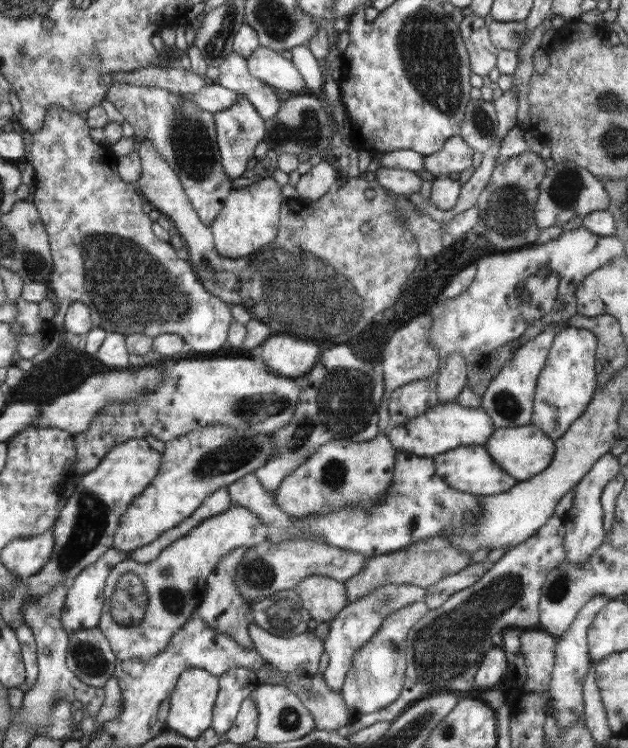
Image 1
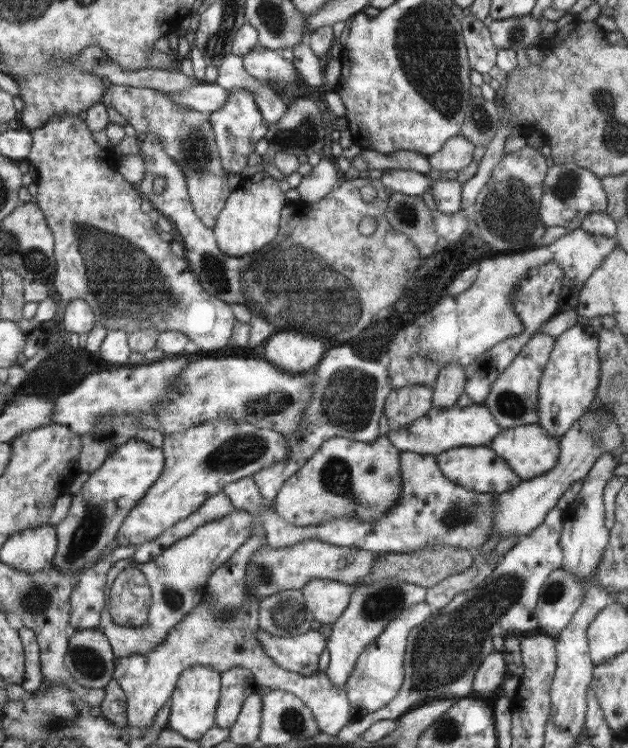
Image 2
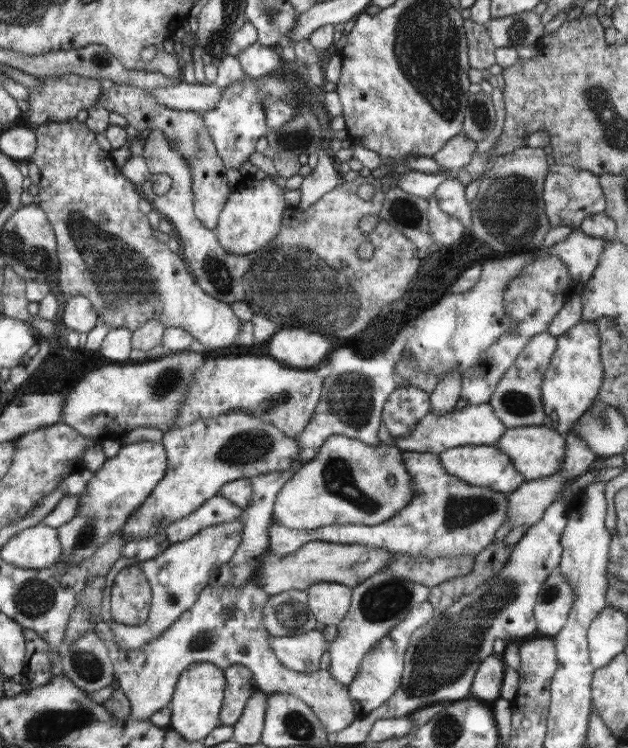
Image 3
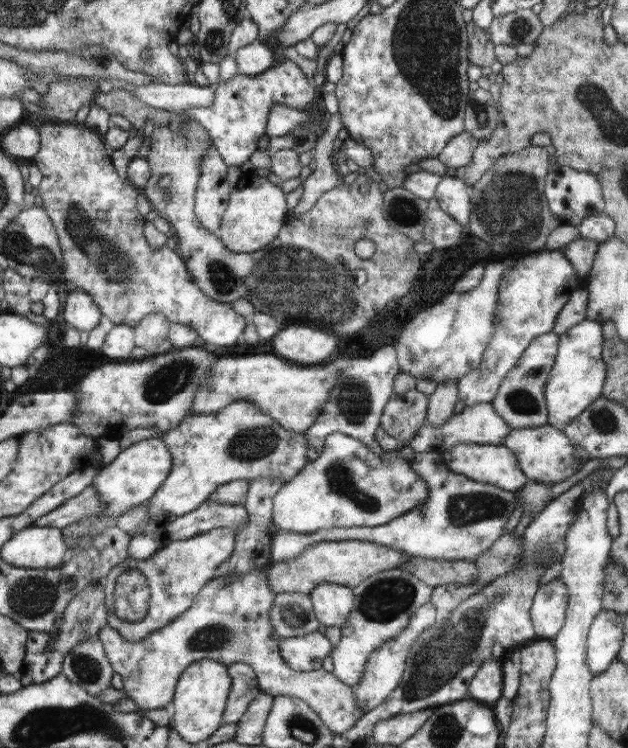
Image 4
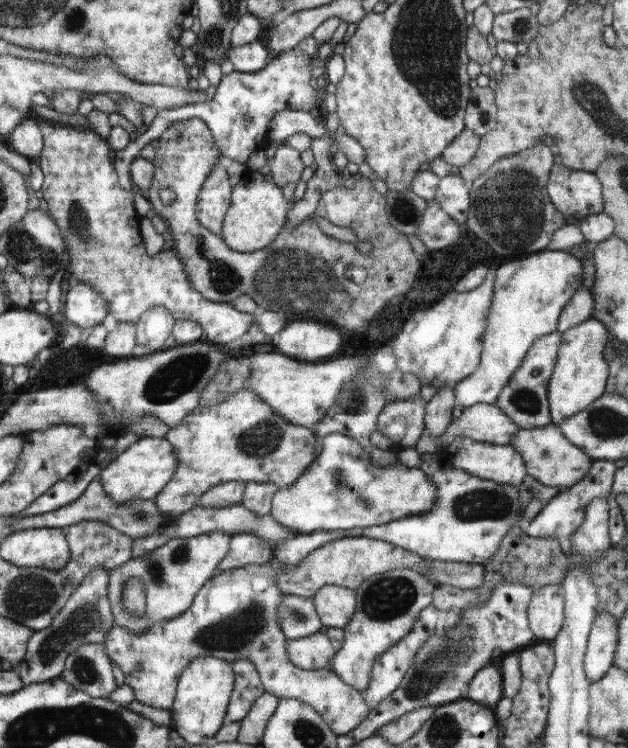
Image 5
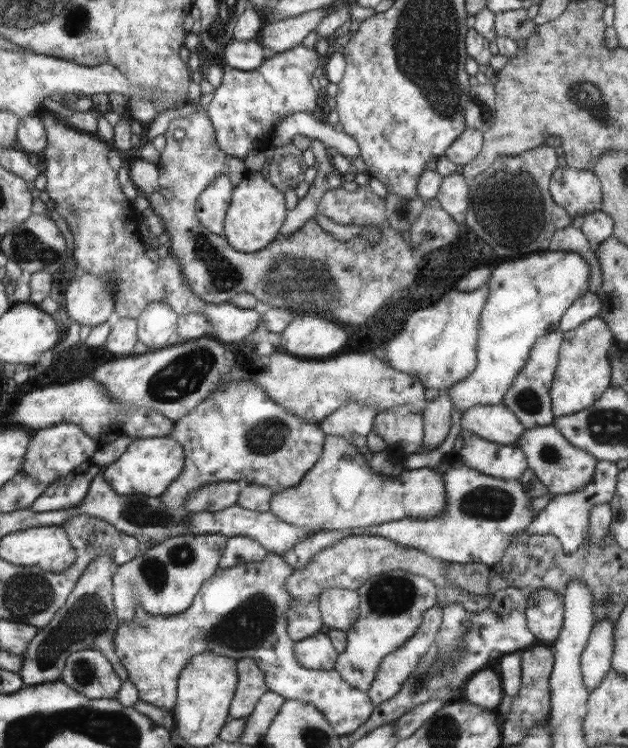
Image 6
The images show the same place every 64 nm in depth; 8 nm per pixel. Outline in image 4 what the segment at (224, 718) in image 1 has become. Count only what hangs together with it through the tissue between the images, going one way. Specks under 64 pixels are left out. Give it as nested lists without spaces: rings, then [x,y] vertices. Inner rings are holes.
[[[231,664],[229,666],[233,690],[229,694],[227,710],[225,710],[225,722],[237,724],[241,716],[247,712],[249,704],[263,694],[263,690],[257,684],[257,672],[249,664]]]

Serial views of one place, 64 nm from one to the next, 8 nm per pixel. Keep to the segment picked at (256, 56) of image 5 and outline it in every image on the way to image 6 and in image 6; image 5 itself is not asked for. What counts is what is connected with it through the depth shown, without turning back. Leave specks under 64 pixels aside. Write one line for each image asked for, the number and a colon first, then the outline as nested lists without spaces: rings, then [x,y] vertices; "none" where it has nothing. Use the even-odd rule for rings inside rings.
6: [[[231,40],[225,48],[221,58],[229,68],[239,70],[253,70],[261,66],[263,60],[267,60],[271,54],[257,42],[257,40]]]

